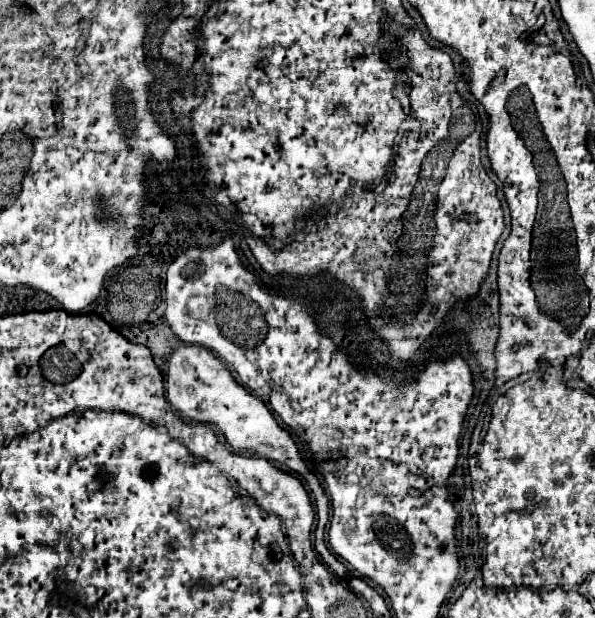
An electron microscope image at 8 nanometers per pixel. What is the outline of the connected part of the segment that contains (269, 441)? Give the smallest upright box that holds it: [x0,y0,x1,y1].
[166,345,346,575]

